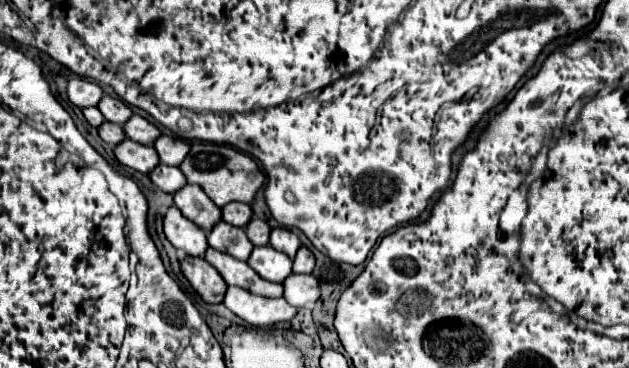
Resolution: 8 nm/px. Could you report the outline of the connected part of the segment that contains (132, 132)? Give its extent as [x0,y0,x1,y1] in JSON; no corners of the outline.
[122,114,160,146]

